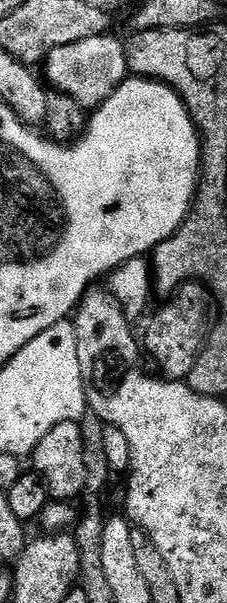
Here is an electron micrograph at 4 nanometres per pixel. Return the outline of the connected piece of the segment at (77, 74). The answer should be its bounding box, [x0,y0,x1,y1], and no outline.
[43,34,130,110]

